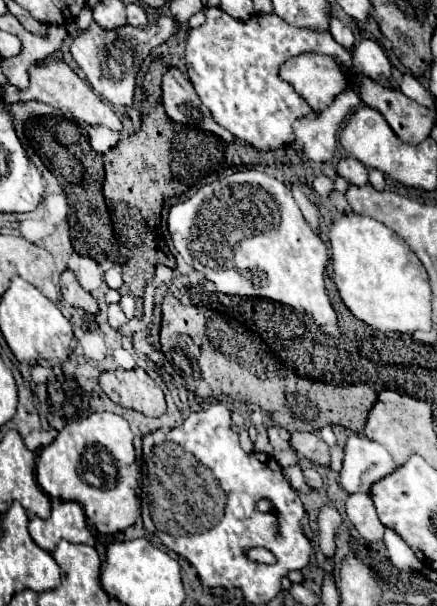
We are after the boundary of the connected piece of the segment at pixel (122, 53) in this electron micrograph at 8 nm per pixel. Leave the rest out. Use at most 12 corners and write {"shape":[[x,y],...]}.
{"shape":[[148,28],[80,32],[70,52],[90,86],[132,106],[136,76],[158,48]]}

